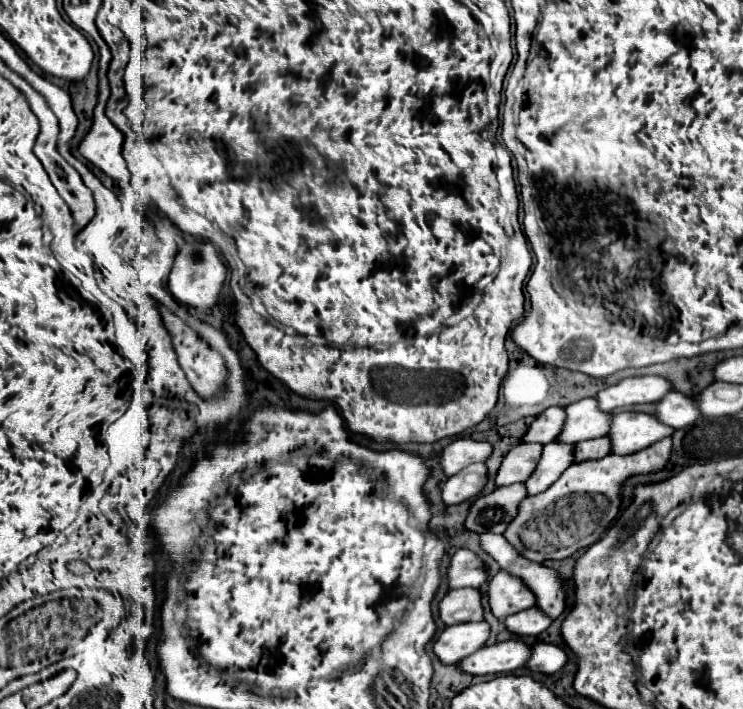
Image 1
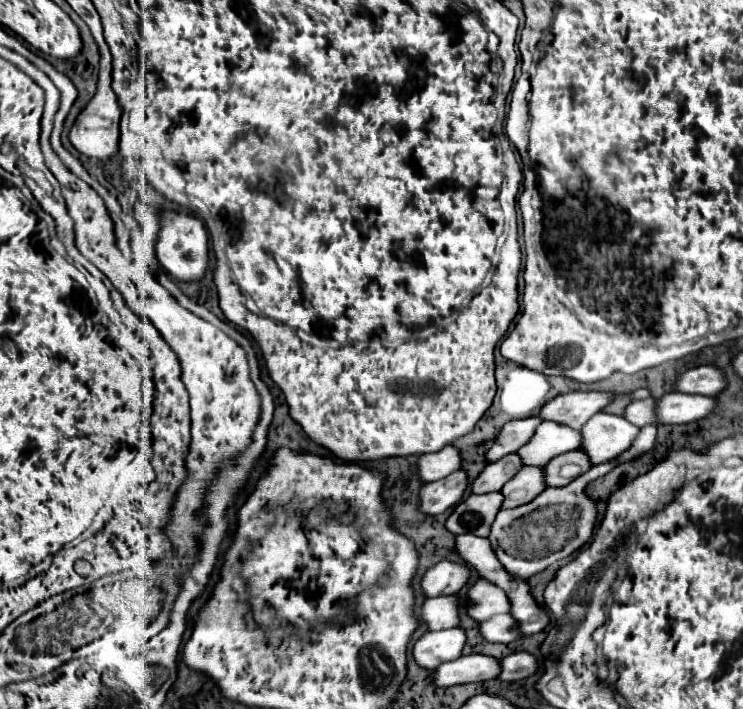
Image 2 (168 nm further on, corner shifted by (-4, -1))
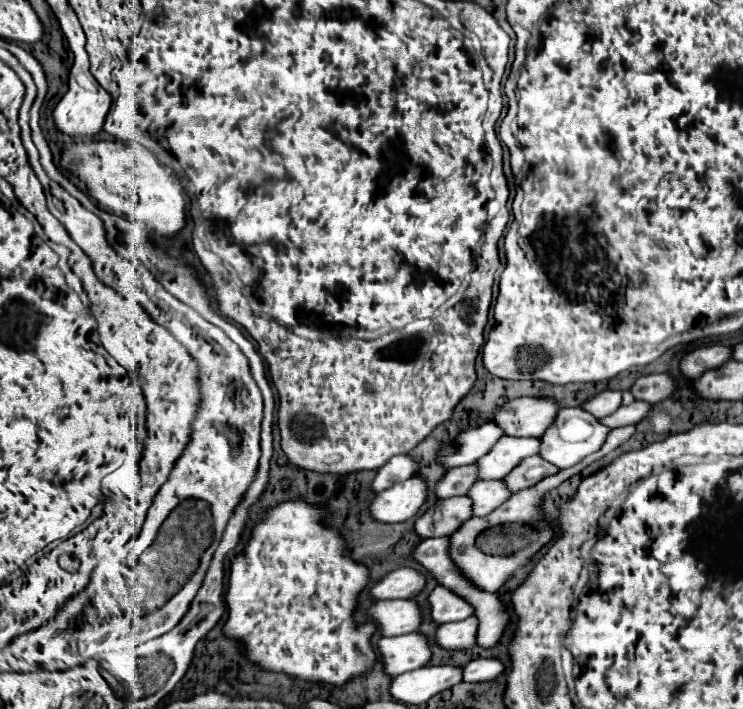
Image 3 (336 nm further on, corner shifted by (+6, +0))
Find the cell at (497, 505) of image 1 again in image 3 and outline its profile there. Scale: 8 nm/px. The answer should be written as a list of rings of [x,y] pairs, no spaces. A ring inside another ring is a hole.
[[[453,496],[437,500],[423,516],[415,520],[415,532],[421,538],[451,536],[465,520],[471,518],[471,500],[467,496]]]

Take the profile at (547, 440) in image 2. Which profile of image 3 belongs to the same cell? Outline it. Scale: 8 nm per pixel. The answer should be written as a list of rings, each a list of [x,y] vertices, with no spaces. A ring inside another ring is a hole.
[[[501,436],[489,454],[477,460],[479,480],[501,480],[505,478],[523,458],[535,456],[539,452],[537,438],[511,438]]]

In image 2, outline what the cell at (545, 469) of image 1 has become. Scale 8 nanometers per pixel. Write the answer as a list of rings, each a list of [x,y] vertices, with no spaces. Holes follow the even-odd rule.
[[[523,467],[511,481],[505,483],[501,493],[505,495],[503,509],[519,507],[533,501],[543,491],[543,467]]]

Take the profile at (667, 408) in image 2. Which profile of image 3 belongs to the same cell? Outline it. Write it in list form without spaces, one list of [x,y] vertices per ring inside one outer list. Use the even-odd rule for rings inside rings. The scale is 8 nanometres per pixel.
[[[633,402],[629,406],[621,406],[617,408],[617,412],[605,416],[605,420],[599,420],[601,424],[605,424],[607,428],[619,428],[619,426],[627,426],[627,424],[639,424],[651,410],[651,404],[647,402]]]

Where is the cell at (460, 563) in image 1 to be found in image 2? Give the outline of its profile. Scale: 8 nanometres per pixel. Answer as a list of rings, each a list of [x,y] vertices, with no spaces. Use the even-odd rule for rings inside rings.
[[[441,561],[425,573],[421,587],[427,597],[455,595],[469,583],[469,577],[471,577],[471,569],[465,563]]]

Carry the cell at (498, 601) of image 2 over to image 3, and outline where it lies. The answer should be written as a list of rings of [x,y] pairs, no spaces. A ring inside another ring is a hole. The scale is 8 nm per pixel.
[[[435,586],[431,590],[427,602],[431,608],[431,618],[437,624],[457,622],[457,620],[465,620],[465,618],[473,616],[473,608],[463,598],[459,598],[457,594],[453,594],[441,586]]]

